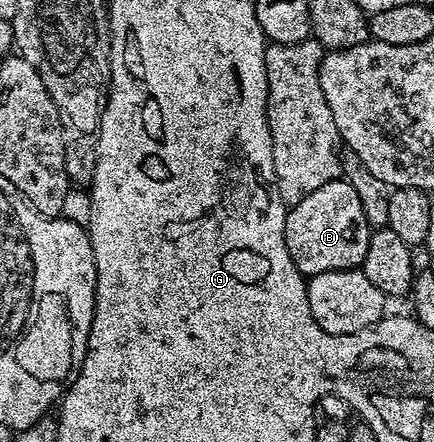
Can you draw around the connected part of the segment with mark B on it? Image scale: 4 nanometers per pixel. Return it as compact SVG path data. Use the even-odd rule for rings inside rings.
M338 179L336 181L332 181L331 183L323 183L323 187L318 187L316 191L311 191L306 197L299 199L299 203L295 203L293 206L291 206L288 212L286 212L285 238L287 239L287 247L291 251L293 261L297 265L297 270L299 270L301 273L304 273L306 278L314 277L320 273L326 273L332 269L356 269L364 266L365 256L367 255L367 247L369 246L371 226L363 209L363 199L359 197L359 191L357 190L356 184L354 184L352 180L345 180L346 179Z

